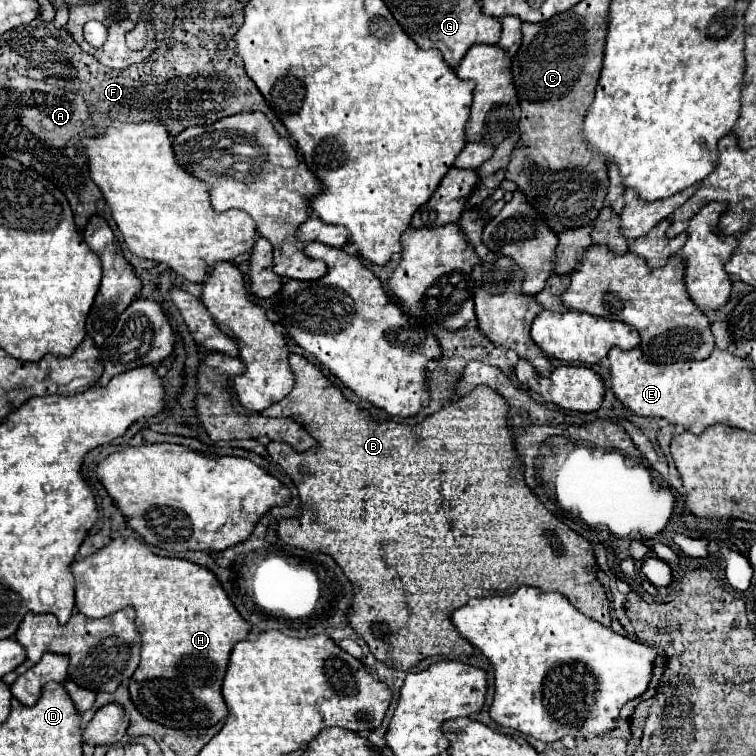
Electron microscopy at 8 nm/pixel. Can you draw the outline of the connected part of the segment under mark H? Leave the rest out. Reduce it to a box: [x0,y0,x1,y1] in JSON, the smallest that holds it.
[72,538,250,728]

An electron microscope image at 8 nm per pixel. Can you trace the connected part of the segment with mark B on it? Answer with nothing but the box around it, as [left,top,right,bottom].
[260,354,610,670]

